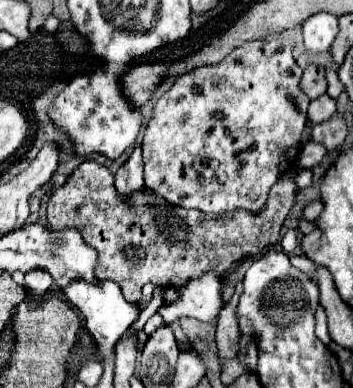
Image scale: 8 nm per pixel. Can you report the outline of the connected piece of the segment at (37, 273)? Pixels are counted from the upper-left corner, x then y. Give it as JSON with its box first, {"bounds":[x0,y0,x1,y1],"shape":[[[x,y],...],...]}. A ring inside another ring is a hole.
{"bounds":[25,268,53,296],"shape":[[[41,268],[29,270],[25,274],[25,288],[35,296],[43,296],[47,290],[53,288],[53,278],[49,276],[47,270],[41,270]]]}

